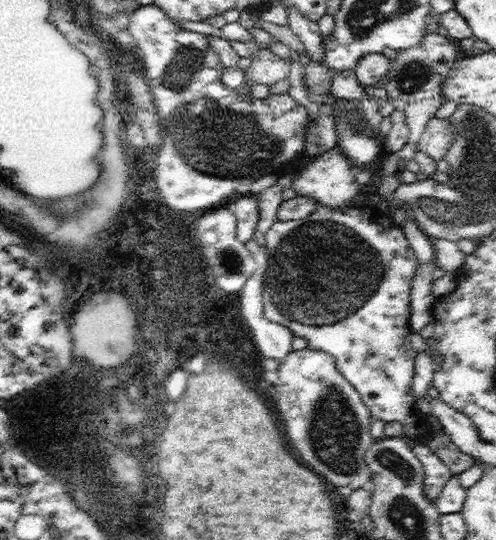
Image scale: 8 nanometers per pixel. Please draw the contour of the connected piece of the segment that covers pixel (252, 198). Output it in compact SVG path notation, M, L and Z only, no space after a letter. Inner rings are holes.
M253 193L239 195L239 197L231 199L229 205L237 217L237 239L241 243L253 239L257 221L259 221L259 197Z

